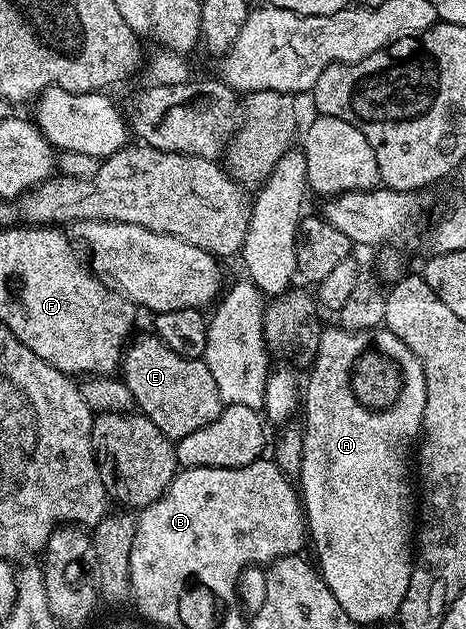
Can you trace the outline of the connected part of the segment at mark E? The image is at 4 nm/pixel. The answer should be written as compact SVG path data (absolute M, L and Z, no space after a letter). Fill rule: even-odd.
M156 333L148 334L138 334L126 346L119 368L120 378L131 389L136 410L174 441L203 429L203 425L211 425L223 406L211 369L207 369L204 359L184 359L179 353L171 353Z

